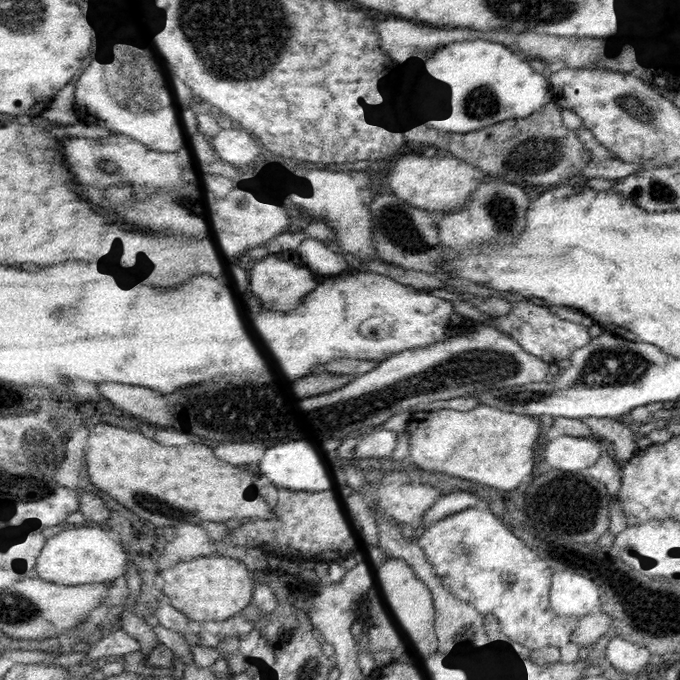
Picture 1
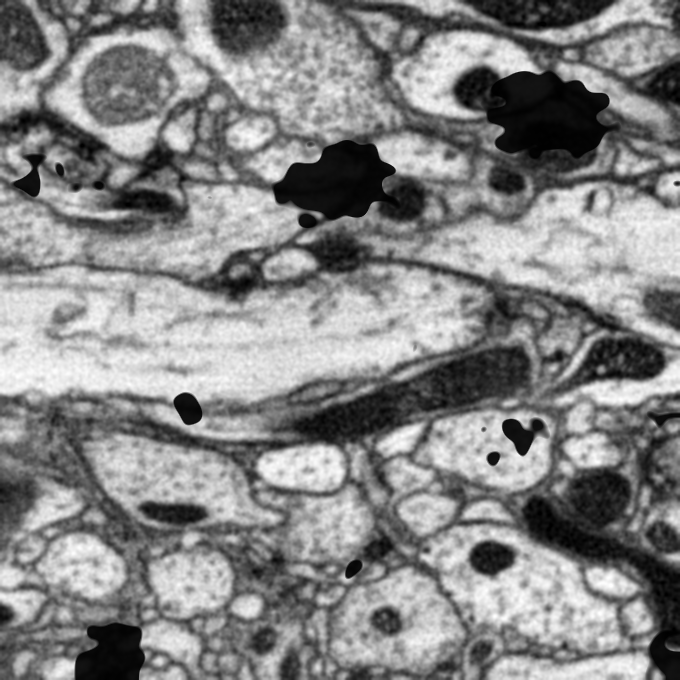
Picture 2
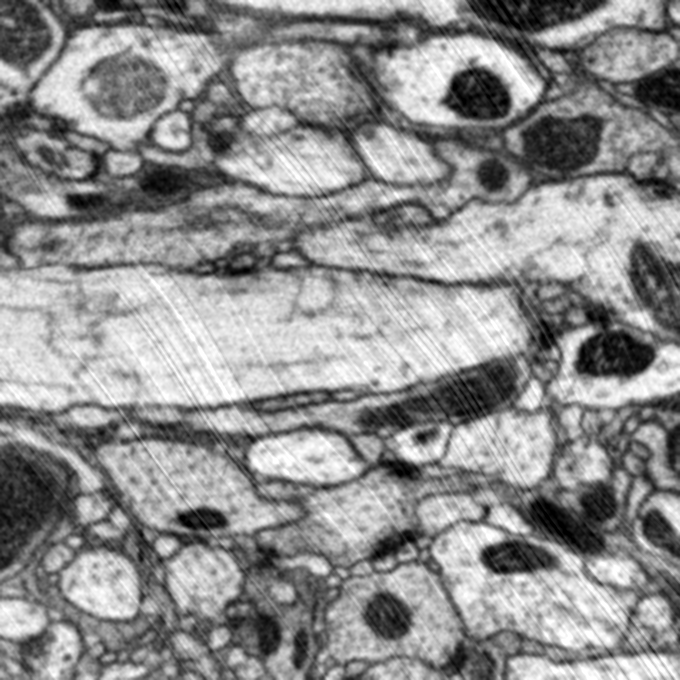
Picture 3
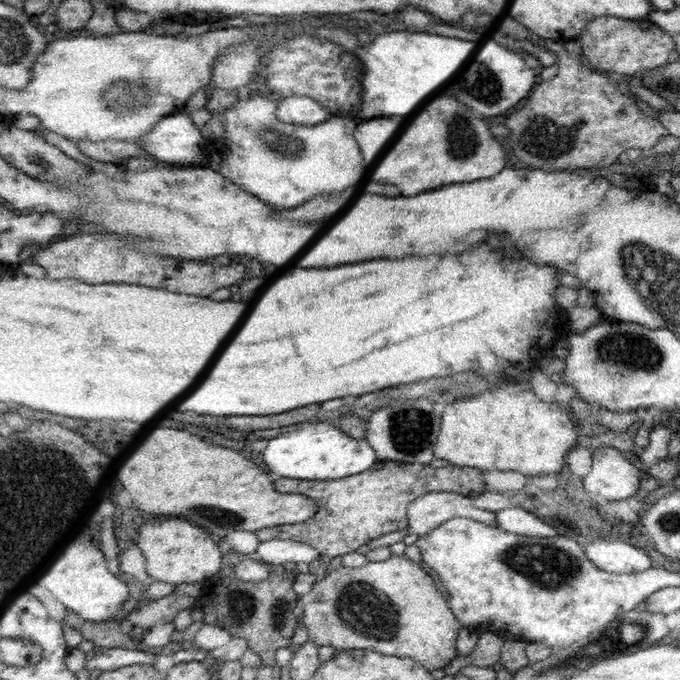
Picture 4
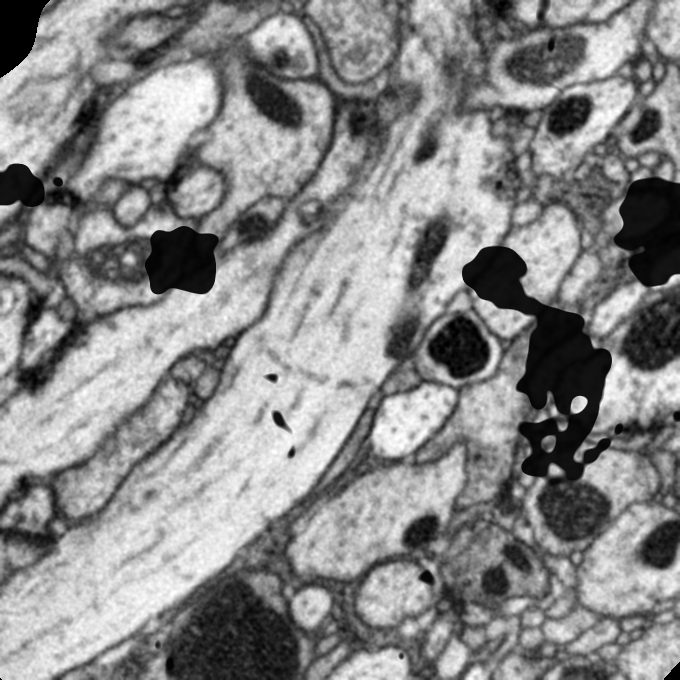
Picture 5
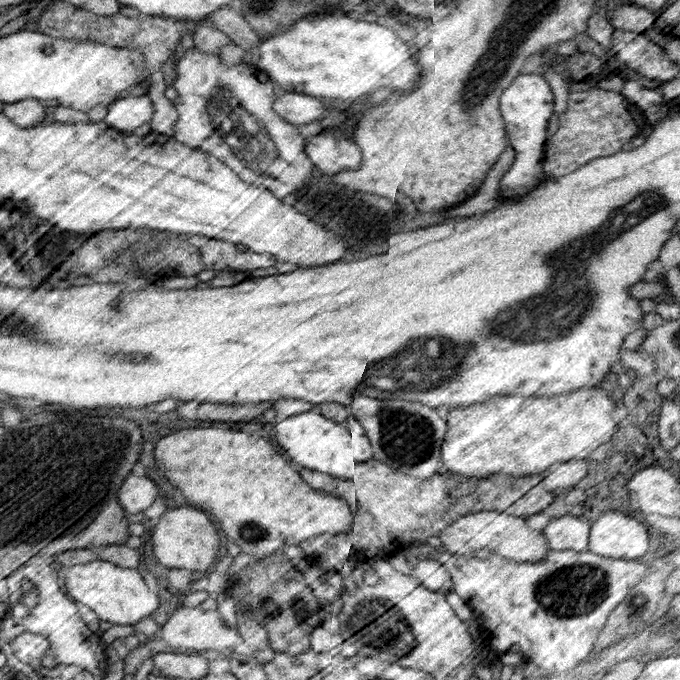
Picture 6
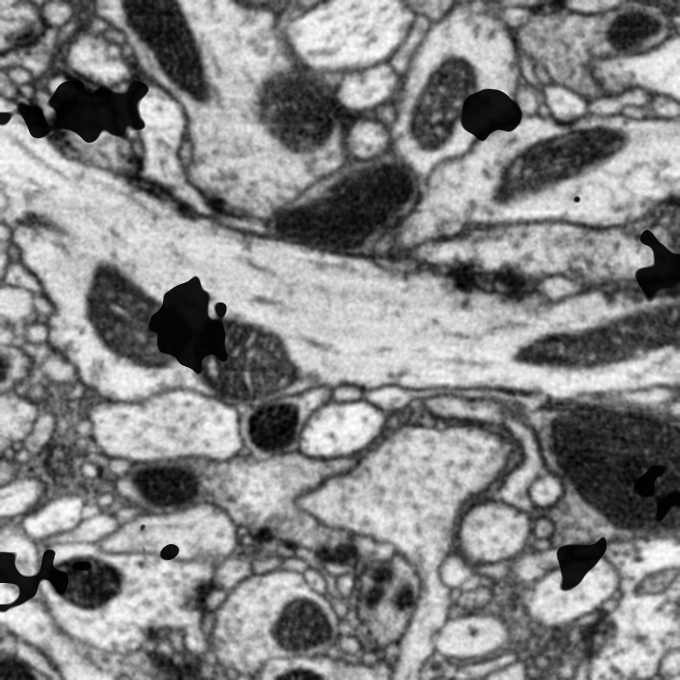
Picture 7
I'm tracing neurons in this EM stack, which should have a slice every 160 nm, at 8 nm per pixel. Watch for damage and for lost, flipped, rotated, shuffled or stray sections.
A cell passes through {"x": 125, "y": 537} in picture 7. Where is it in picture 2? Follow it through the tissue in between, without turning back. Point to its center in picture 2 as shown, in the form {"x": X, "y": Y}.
{"x": 424, "y": 515}

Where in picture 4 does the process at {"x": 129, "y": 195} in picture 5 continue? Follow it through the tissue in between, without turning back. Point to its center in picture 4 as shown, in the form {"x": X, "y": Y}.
{"x": 303, "y": 111}

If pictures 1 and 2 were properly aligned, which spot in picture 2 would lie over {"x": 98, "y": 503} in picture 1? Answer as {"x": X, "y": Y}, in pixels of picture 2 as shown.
{"x": 90, "y": 504}

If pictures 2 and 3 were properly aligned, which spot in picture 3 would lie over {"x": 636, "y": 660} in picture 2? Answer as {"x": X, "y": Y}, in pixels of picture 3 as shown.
{"x": 643, "y": 664}

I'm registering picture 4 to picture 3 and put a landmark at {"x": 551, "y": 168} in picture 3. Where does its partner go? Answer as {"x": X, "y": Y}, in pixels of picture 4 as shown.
{"x": 535, "y": 155}

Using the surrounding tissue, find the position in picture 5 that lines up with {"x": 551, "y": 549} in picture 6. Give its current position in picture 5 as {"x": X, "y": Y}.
{"x": 631, "y": 317}

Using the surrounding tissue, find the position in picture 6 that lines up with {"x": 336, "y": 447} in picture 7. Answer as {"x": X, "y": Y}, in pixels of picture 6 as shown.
{"x": 336, "y": 461}

